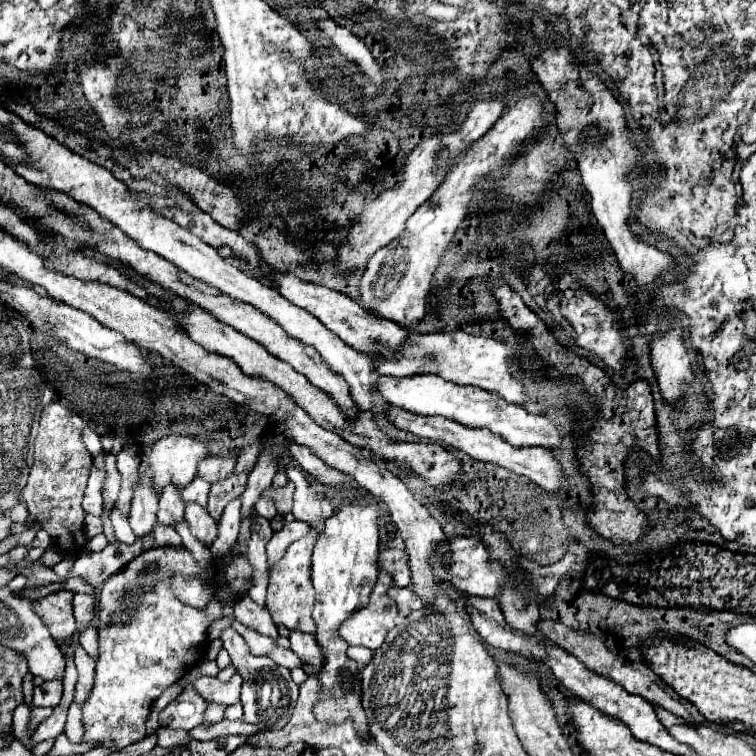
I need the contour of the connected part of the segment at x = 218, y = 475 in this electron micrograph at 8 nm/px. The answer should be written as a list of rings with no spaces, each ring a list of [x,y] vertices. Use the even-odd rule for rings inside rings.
[[[206,457],[206,459],[200,461],[196,475],[206,479],[208,483],[222,481],[234,471],[234,463],[232,461],[236,461],[236,457]],[[226,459],[230,459],[230,461],[226,461]]]

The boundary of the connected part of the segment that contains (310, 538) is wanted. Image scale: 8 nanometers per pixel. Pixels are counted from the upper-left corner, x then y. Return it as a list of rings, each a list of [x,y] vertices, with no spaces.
[[[312,529],[302,539],[294,541],[284,553],[284,557],[270,567],[270,583],[266,593],[266,609],[274,621],[274,625],[284,625],[290,631],[298,633],[316,633],[314,621],[312,621],[312,605],[314,605],[314,587],[310,581],[310,553],[314,549],[316,531]]]

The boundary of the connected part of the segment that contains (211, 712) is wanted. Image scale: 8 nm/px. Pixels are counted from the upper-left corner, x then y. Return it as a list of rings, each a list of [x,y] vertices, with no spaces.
[[[208,703],[202,725],[208,727],[208,725],[212,725],[212,723],[222,721],[222,719],[224,719],[224,711],[226,711],[226,705],[220,705],[220,703]]]

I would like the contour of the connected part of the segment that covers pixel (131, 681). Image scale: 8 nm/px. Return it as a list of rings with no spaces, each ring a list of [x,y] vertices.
[[[252,515],[242,517],[240,537],[236,541],[238,553],[226,557],[222,563],[212,561],[210,567],[202,567],[182,545],[162,545],[140,553],[126,565],[126,569],[104,581],[96,601],[98,661],[94,687],[82,703],[82,743],[122,751],[130,743],[146,737],[144,721],[150,713],[152,701],[204,657],[208,627],[212,621],[224,617],[224,605],[218,595],[212,595],[204,609],[196,609],[176,599],[172,583],[168,581],[178,573],[202,581],[214,581],[218,585],[230,585],[234,593],[240,593],[238,589],[252,577],[252,565],[248,561],[250,525]]]

